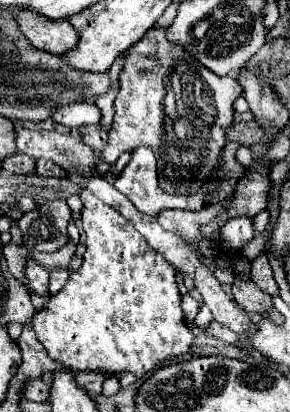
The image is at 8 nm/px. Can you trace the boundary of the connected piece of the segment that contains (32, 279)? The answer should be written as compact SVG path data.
M27 257L23 271L25 271L25 277L29 279L31 291L35 291L39 295L45 295L47 285L49 285L49 271L43 265L39 265L33 257Z

